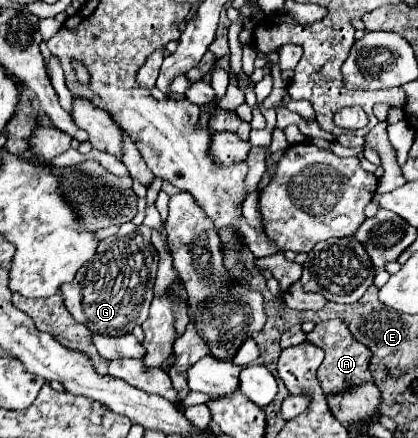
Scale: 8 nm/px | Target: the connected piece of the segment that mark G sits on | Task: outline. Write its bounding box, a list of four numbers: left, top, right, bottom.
[60,223,158,335]

